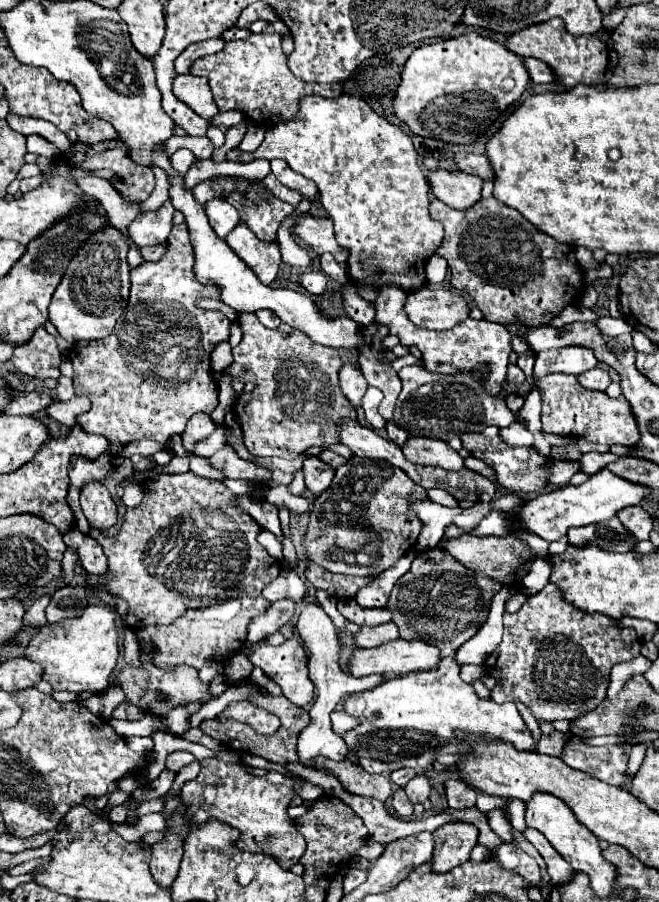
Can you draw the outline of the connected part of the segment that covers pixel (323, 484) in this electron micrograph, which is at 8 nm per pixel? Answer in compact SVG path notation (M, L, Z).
M307 457L303 461L303 475L305 475L305 485L313 495L323 493L333 479L335 469L331 469L327 463L323 463L317 457Z

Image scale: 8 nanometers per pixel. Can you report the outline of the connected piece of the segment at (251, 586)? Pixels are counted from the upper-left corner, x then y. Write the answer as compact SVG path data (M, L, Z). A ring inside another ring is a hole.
M193 471L177 475L161 473L159 477L149 479L145 483L145 499L141 505L127 509L119 535L105 537L95 529L89 531L89 535L99 541L109 559L109 573L103 577L89 575L89 585L101 585L107 593L119 595L129 603L129 615L125 621L131 629L147 625L169 625L189 609L207 607L239 595L259 595L263 587L277 579L281 565L257 543L255 537L261 527L249 513L234 505L235 499L237 495L223 483L203 479ZM205 511L221 511L225 519L221 519L221 525L207 525L201 517Z

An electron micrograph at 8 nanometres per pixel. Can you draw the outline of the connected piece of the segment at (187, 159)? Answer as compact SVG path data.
M179 149L179 151L175 151L175 153L171 155L173 169L179 171L181 175L187 173L187 169L189 169L189 165L191 165L193 161L195 161L195 155L193 155L189 149Z

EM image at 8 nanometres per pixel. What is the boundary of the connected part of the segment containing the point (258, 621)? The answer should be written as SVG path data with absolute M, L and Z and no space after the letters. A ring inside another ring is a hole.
M291 599L275 601L263 615L259 615L251 621L247 641L261 643L267 635L277 633L293 617L293 609L295 609L295 601L291 601Z

